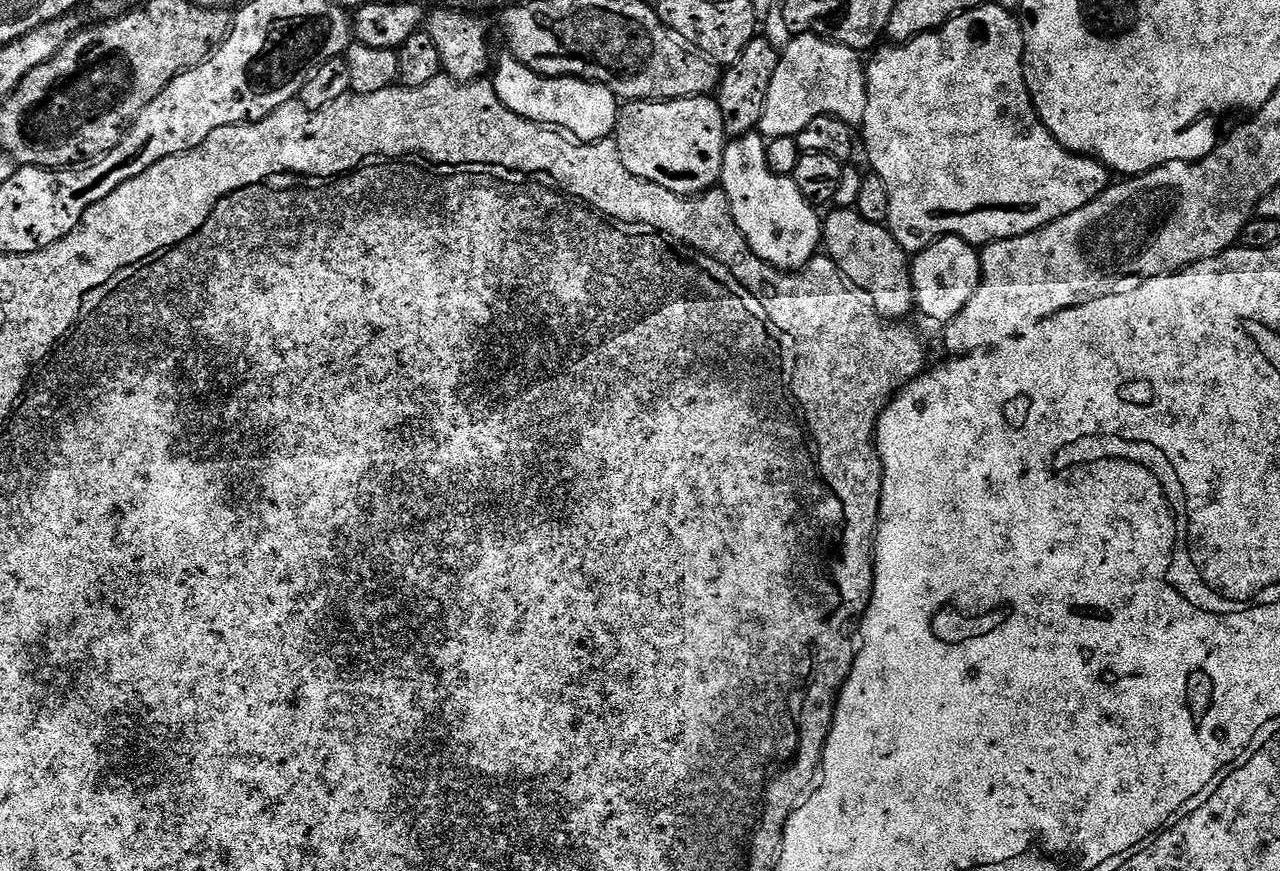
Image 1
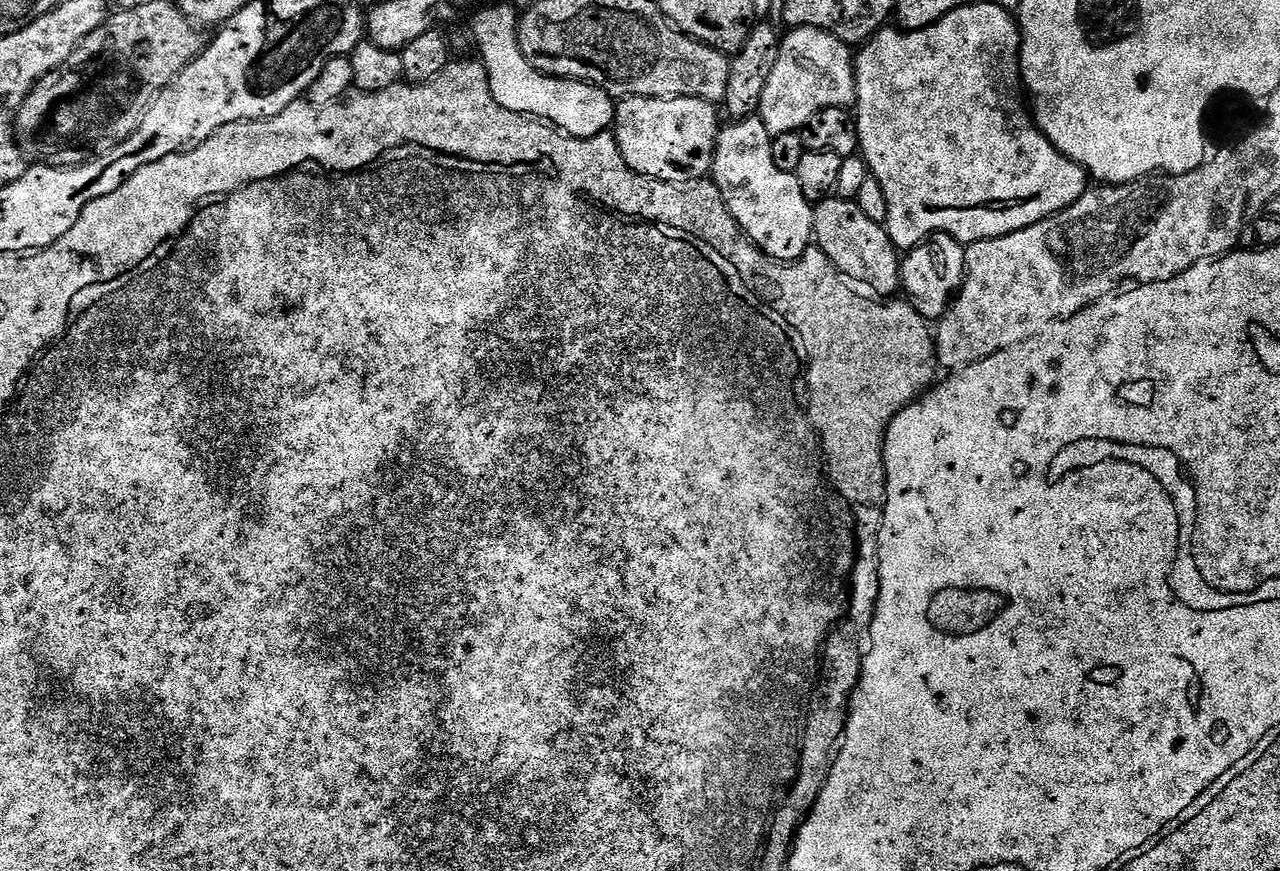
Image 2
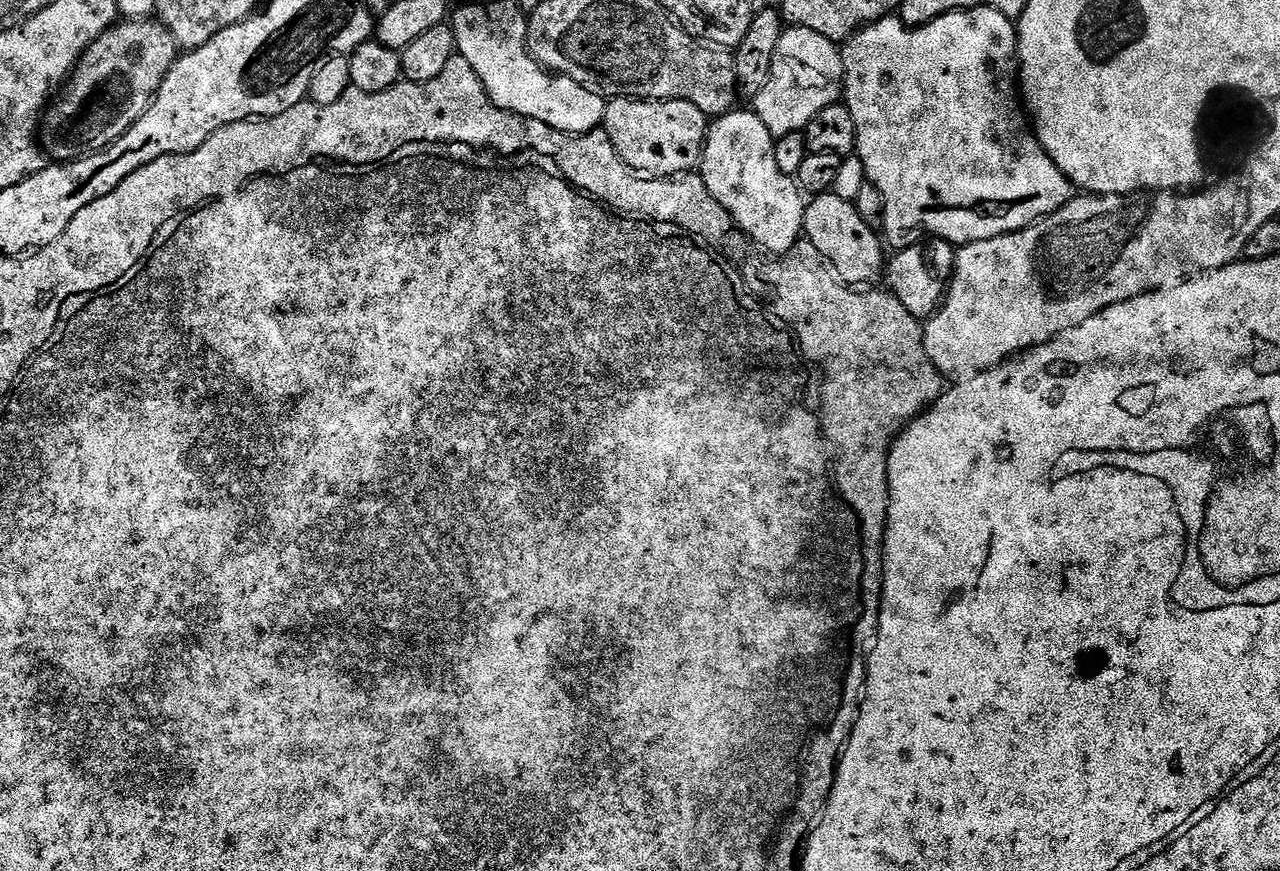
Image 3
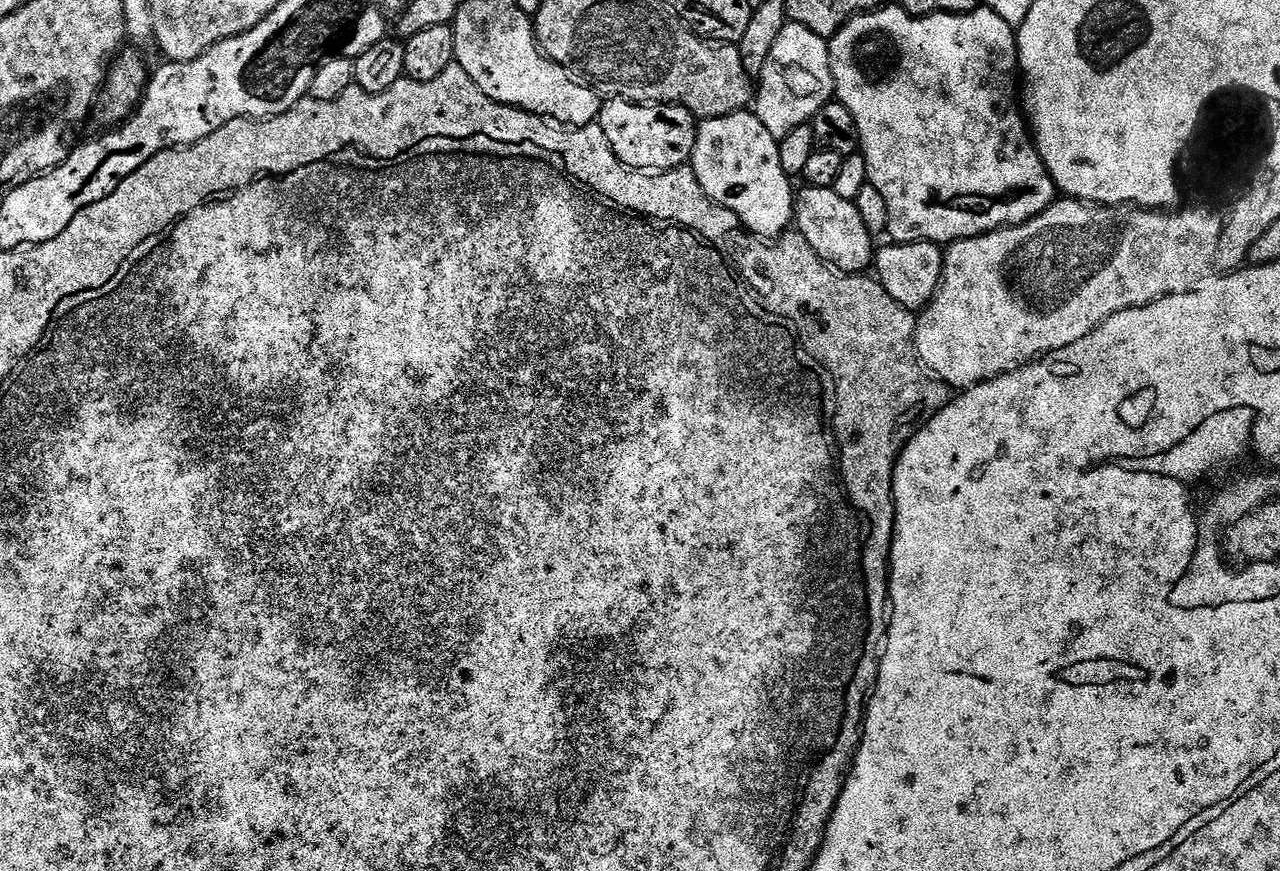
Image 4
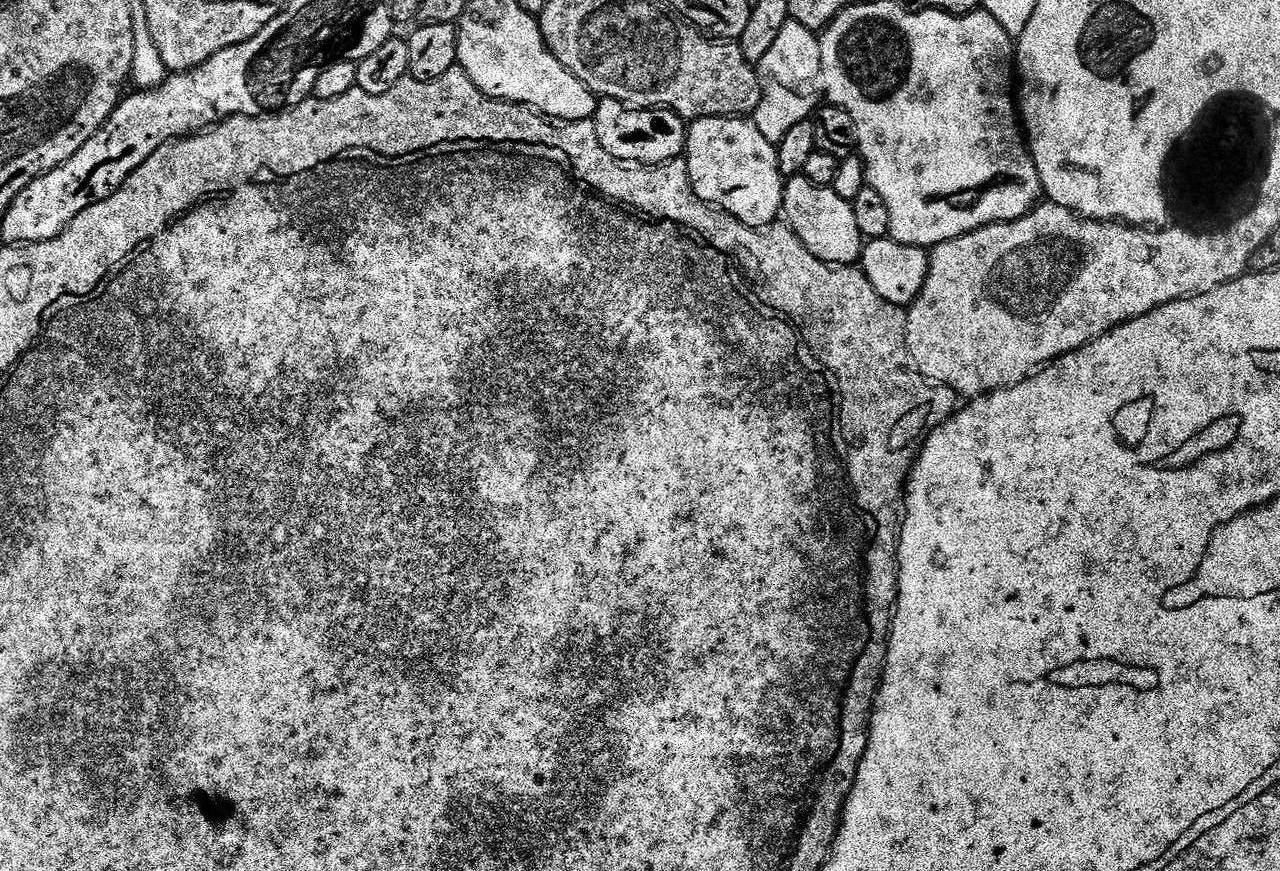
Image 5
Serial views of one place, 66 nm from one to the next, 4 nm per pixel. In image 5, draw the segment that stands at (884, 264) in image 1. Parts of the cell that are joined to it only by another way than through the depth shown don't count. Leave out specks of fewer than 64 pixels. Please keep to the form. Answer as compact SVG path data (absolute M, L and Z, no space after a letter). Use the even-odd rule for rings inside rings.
M801 174L784 185L783 219L798 238L822 262L833 266L852 266L864 255L865 238L854 219L852 201L839 197L832 186L819 188Z

